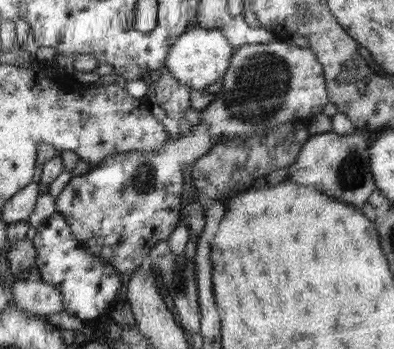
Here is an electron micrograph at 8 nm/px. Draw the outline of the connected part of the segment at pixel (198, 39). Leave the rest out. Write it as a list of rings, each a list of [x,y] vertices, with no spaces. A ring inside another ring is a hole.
[[[200,26],[190,27],[176,42],[165,61],[165,67],[172,72],[180,83],[190,86],[193,90],[205,90],[207,87],[225,77],[226,70],[230,66],[232,44],[228,37],[217,29],[203,28]]]

